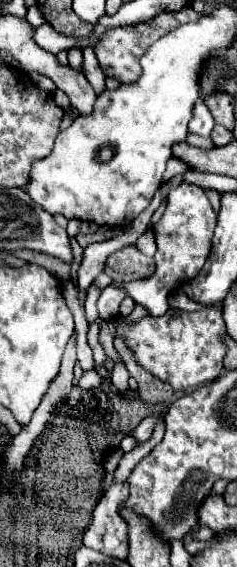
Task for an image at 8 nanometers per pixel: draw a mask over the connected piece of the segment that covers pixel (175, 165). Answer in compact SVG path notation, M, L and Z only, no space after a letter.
M171 157L171 159L167 161L167 169L165 169L165 173L163 173L163 179L169 181L173 175L177 175L177 173L185 173L185 171L189 171L189 165L187 165L185 161L177 159L177 157Z

